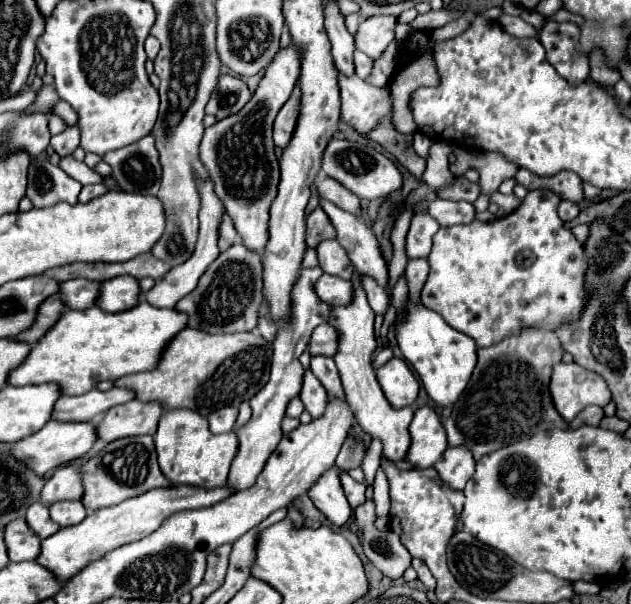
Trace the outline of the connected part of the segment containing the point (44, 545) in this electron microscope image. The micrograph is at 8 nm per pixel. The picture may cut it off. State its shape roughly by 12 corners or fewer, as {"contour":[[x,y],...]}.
{"contour":[[175,486],[99,508],[41,542],[35,562],[67,582],[167,516],[225,500]]}

